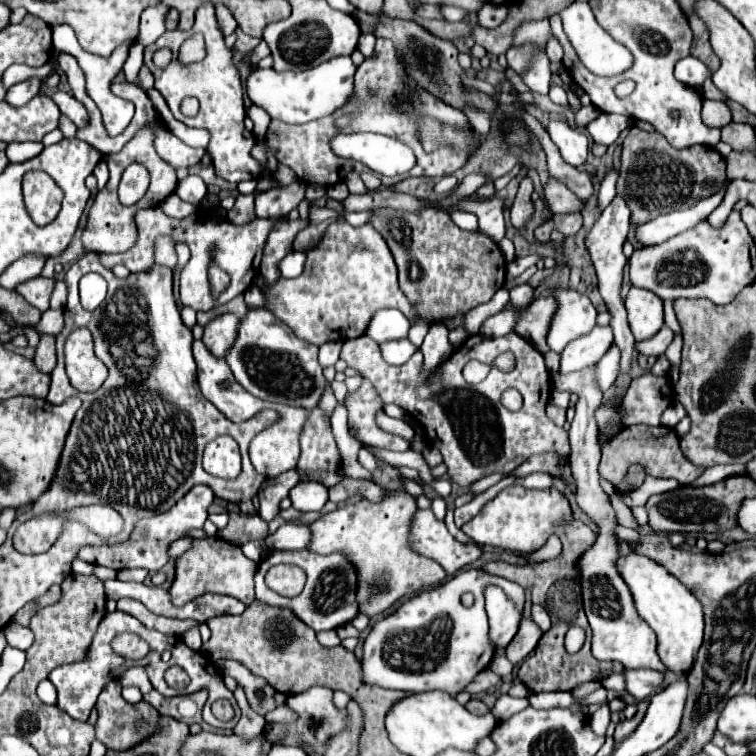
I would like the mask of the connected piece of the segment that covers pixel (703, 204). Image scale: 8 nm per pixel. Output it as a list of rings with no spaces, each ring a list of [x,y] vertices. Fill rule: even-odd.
[[[713,194],[705,200],[699,200],[695,206],[691,206],[687,210],[675,210],[671,214],[661,214],[655,220],[637,226],[635,238],[643,246],[661,244],[661,242],[697,226],[699,222],[707,220],[707,216],[721,204],[721,200],[723,200],[723,194]]]

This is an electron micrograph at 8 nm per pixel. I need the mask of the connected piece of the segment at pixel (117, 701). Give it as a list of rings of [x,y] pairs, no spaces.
[[[111,680],[103,688],[103,692],[99,694],[97,714],[99,714],[99,720],[95,724],[97,740],[101,740],[109,750],[129,750],[129,748],[141,744],[143,740],[147,740],[147,738],[151,738],[153,734],[159,732],[161,714],[145,700],[141,700],[137,704],[125,702],[123,696],[121,696],[121,688],[119,688],[117,680]]]

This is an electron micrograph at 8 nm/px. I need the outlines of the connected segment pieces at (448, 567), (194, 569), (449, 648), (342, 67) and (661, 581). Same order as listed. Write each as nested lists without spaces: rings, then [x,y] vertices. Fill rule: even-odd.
[[[417,510],[411,526],[411,542],[419,554],[439,562],[449,576],[481,556],[479,546],[455,540],[445,522],[439,522],[431,510]]]
[[[215,536],[205,538],[205,540],[195,540],[193,548],[177,558],[177,574],[175,574],[175,582],[171,586],[171,598],[173,598],[173,604],[181,606],[197,594],[221,592],[221,594],[241,600],[247,606],[249,602],[255,600],[253,574],[255,574],[255,562],[249,560],[241,552],[239,546],[219,540]]]
[[[461,570],[441,586],[421,592],[403,602],[401,608],[379,620],[363,644],[363,674],[365,682],[371,682],[389,690],[427,692],[443,690],[451,696],[457,694],[457,678],[465,680],[473,676],[473,646],[483,646],[483,590],[487,584],[503,588],[522,613],[525,606],[525,590],[505,578],[485,574],[483,570]],[[471,592],[475,604],[465,608],[461,594]]]
[[[351,56],[331,58],[305,72],[275,72],[273,68],[257,68],[247,78],[247,94],[253,104],[261,106],[271,118],[287,124],[305,124],[333,114],[347,102],[353,92],[353,74],[355,64]]]
[[[631,552],[623,556],[621,562],[617,562],[617,568],[619,574],[625,578],[629,590],[633,592],[637,612],[641,612],[641,618],[645,618],[657,634],[657,654],[661,662],[667,666],[667,670],[679,676],[687,676],[703,642],[705,618],[701,602],[673,574],[669,574],[663,566],[647,556]]]

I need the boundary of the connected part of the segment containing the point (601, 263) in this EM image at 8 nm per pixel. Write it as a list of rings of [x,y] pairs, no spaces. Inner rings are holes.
[[[615,194],[611,204],[601,212],[601,216],[595,222],[593,230],[585,238],[585,244],[587,244],[589,254],[591,254],[591,260],[593,260],[595,270],[597,270],[601,296],[603,296],[609,312],[613,314],[611,326],[613,326],[613,334],[615,334],[615,344],[621,350],[621,374],[629,374],[631,362],[633,362],[633,356],[635,356],[635,338],[633,338],[629,322],[627,322],[627,312],[625,312],[625,306],[623,306],[623,298],[619,296],[621,278],[623,278],[623,266],[627,262],[627,258],[623,254],[623,242],[625,242],[625,238],[629,234],[629,216],[631,216],[631,210],[629,210],[625,198],[621,194]]]

